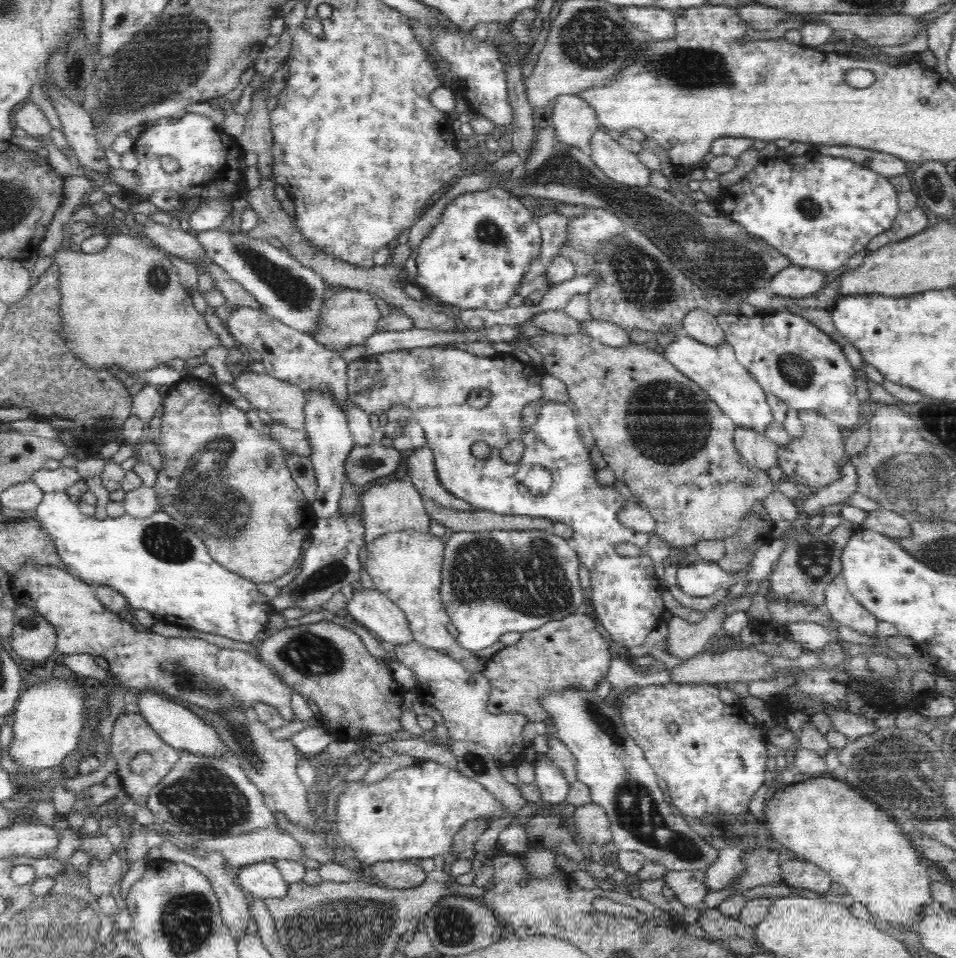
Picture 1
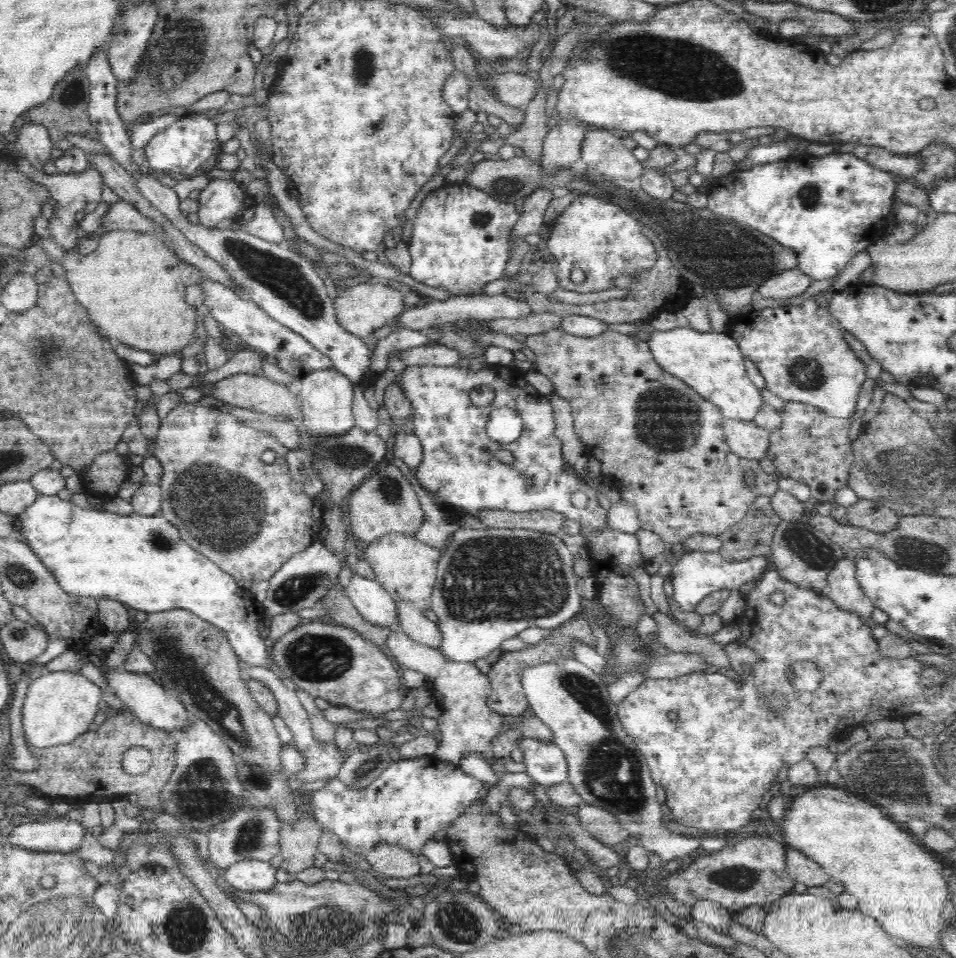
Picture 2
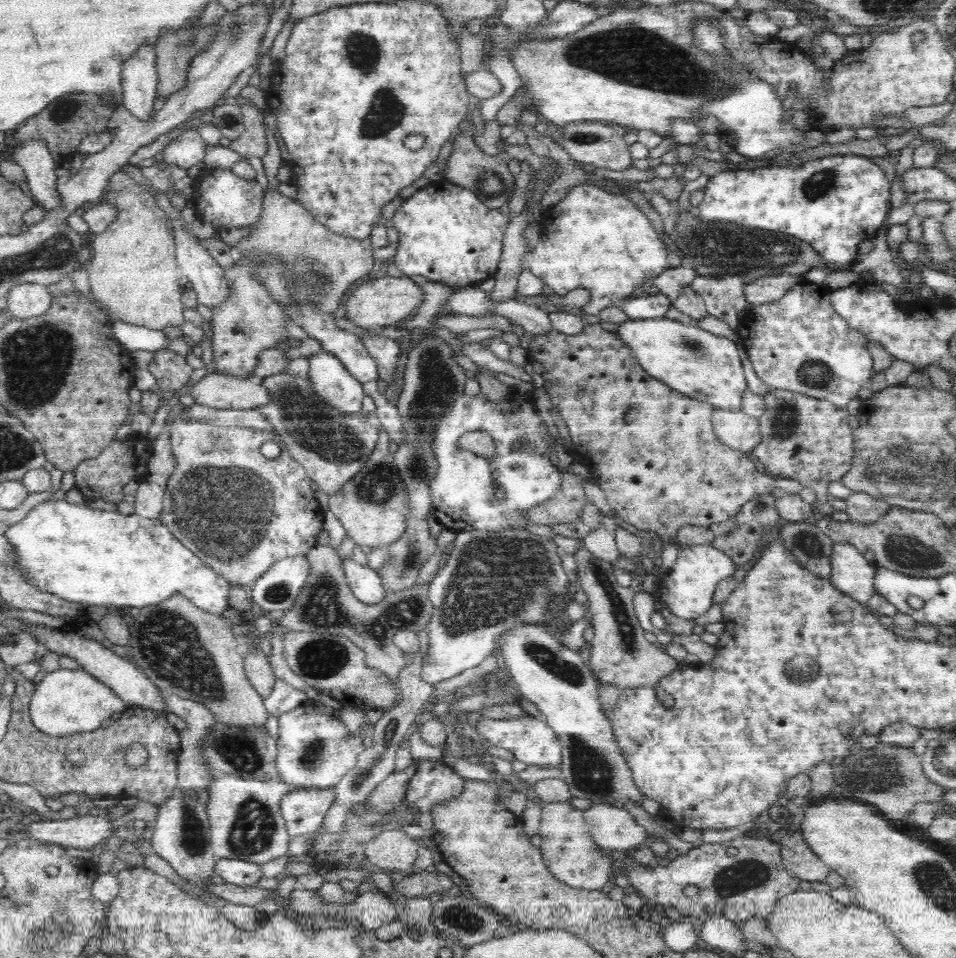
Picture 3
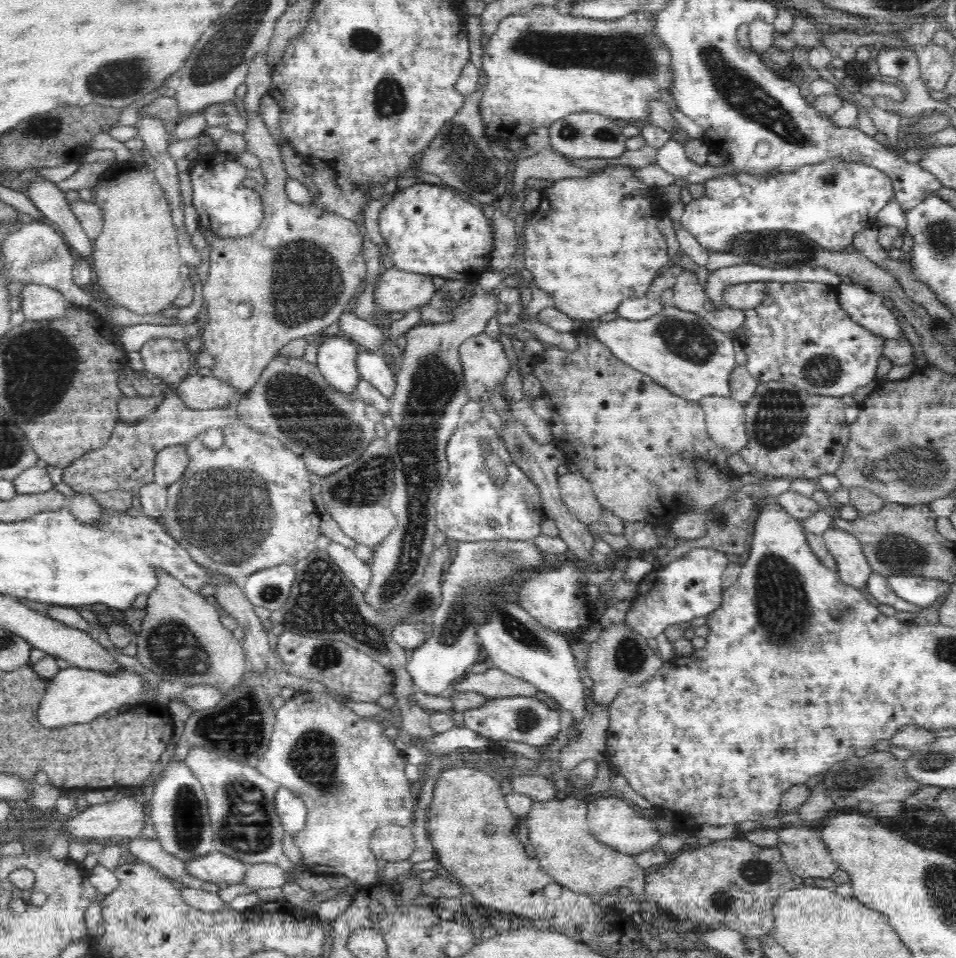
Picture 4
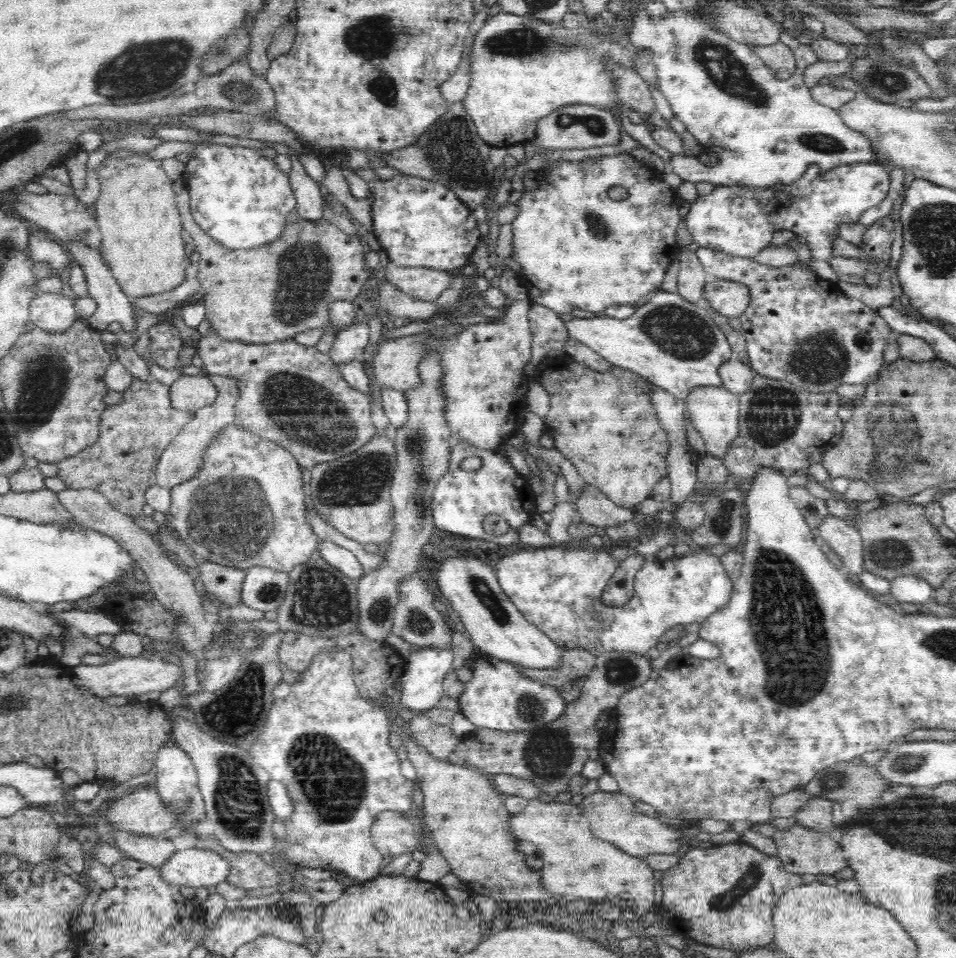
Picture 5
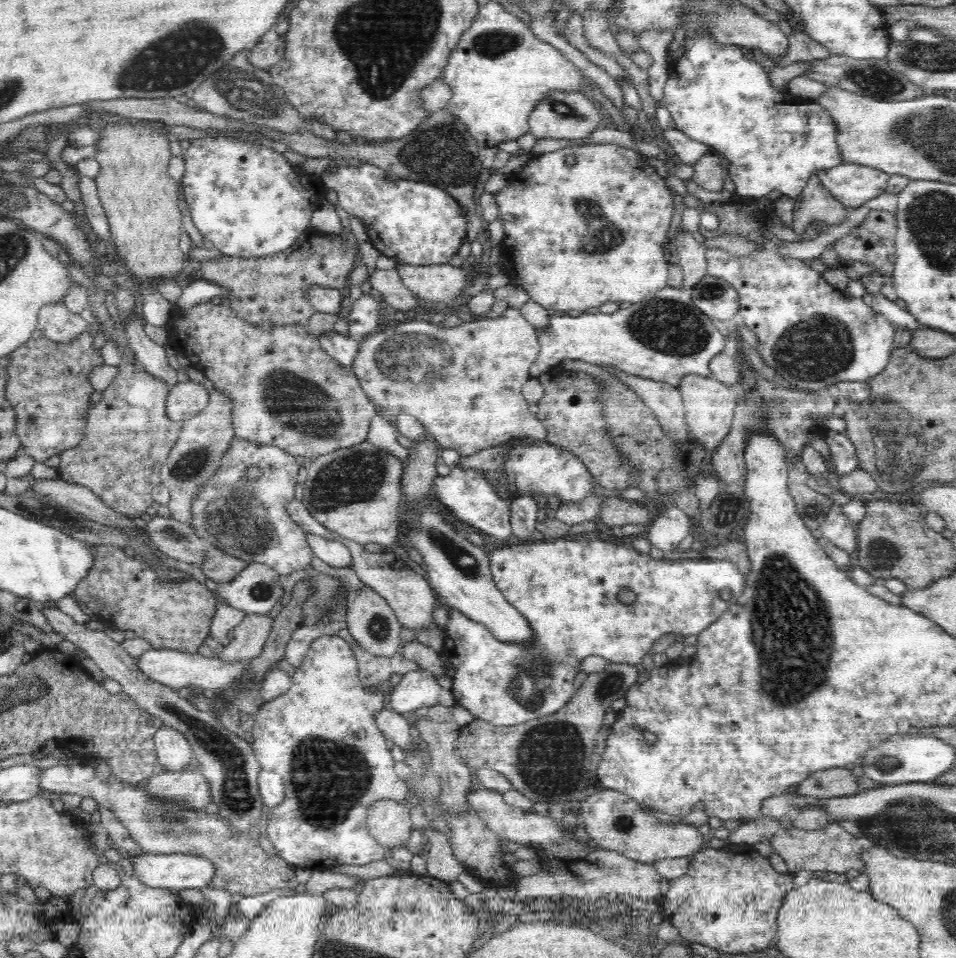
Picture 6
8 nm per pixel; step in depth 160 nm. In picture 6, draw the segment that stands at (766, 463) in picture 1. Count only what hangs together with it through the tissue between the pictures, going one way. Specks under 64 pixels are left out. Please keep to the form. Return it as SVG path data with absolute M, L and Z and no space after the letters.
M688 375L684 376L678 386L685 408L685 419L690 434L698 439L708 450L718 446L731 431L735 408L742 392L736 386L728 386L714 377Z

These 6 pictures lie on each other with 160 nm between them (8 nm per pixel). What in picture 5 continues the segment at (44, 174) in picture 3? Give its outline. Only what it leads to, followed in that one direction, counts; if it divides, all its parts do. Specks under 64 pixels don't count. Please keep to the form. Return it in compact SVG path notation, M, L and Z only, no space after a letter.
M77 240L68 242L66 248L74 259L74 263L79 264L83 268L87 278L89 296L97 302L97 310L84 321L98 331L106 330L108 324L112 324L112 322L118 322L122 327L122 331L126 332L126 334L132 334L132 330L138 328L136 325L136 313L138 312L131 304L132 298L126 295L122 291L122 287L118 285L118 281L112 275L112 271L104 262L100 250Z

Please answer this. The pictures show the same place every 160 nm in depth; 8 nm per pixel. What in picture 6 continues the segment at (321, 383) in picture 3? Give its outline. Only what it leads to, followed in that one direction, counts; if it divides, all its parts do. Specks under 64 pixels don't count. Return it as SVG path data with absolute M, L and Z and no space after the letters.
M363 294L357 300L353 302L353 308L348 316L349 319L349 332L350 337L359 337L362 338L367 334L374 333L374 329L378 326L378 320L383 312L383 302L378 303L378 300L370 294Z

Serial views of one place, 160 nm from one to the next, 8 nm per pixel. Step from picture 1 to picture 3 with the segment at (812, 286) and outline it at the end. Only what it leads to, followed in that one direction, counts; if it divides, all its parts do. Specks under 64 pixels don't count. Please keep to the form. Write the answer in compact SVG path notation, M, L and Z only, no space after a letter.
M780 273L774 276L760 277L746 283L743 293L745 300L756 306L778 300L792 287L803 283L804 278L800 275Z

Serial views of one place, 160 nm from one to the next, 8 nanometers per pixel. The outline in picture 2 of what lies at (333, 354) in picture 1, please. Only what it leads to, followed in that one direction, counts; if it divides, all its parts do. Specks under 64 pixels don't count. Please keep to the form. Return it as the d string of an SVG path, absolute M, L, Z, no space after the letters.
M206 273L201 274L199 287L203 292L203 303L208 306L209 314L219 322L223 331L231 332L237 336L244 348L250 348L264 354L264 356L276 358L278 367L299 379L314 371L335 369L329 356L314 348L310 341L306 340L300 333L294 332L280 321L271 318L254 301L240 299L234 290L214 281Z

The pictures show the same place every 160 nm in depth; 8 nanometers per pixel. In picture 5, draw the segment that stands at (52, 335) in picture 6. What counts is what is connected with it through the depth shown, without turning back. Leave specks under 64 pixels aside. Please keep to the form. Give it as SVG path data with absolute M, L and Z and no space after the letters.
M41 292L29 305L29 313L30 322L50 334L68 330L79 319L75 301L62 293Z

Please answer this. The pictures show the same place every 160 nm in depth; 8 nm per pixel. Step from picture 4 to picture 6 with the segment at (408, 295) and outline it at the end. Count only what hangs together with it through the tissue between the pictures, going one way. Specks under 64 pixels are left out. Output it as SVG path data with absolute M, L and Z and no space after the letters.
M449 263L424 265L423 267L397 264L396 271L398 271L403 285L409 288L417 297L435 302L445 302L449 306L454 304L454 300L460 294L465 294L465 287L469 285L466 280L466 270L462 267L454 267Z

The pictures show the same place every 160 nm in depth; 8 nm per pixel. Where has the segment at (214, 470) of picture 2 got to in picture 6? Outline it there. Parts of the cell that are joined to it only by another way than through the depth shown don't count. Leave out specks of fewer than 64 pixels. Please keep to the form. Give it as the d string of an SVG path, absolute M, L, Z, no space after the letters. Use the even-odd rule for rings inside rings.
M234 436L220 468L194 496L193 522L188 524L210 547L218 548L247 564L266 564L280 576L309 567L315 556L306 541L308 533L300 529L286 513L286 505L295 499L294 487L300 467L296 457L283 448ZM252 465L262 469L262 478L247 478L247 468Z

